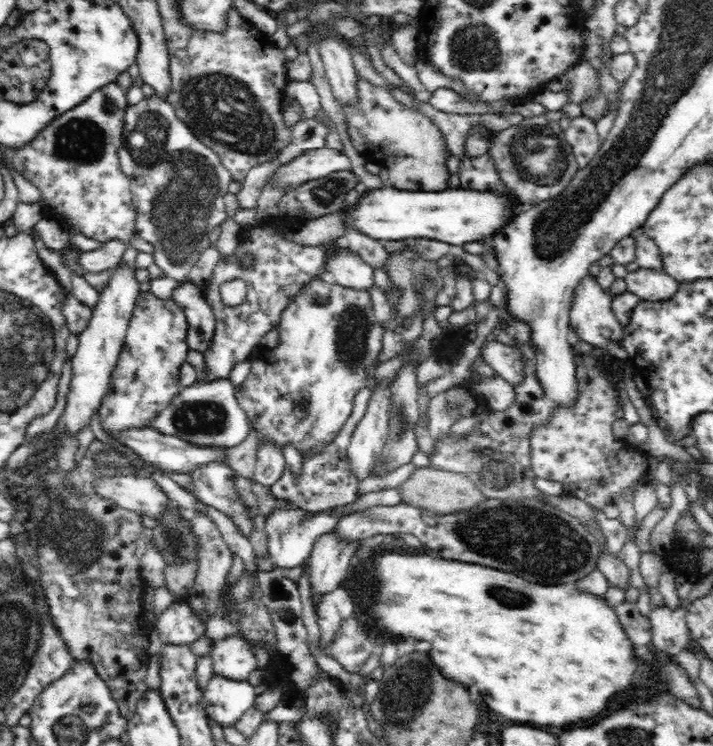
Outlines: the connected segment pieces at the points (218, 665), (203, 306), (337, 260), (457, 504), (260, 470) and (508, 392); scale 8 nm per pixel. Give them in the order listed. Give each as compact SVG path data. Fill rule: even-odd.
M230 634L214 646L211 654L214 676L246 681L257 668L254 646L241 634Z
M185 281L174 290L171 298L186 315L186 338L190 350L206 354L214 338L215 316L205 300L204 289Z
M340 249L327 262L327 276L332 282L354 290L369 291L376 286L372 267L348 249Z
M434 466L417 468L410 476L410 480L406 480L400 488L402 488L404 502L438 515L452 515L456 512L468 511L472 507L478 507L478 504L486 499L482 491L465 474L440 470Z
M266 443L258 449L253 479L271 487L283 477L286 468L283 451Z
M502 377L474 381L471 388L476 394L480 394L491 410L508 410L516 398L515 387Z

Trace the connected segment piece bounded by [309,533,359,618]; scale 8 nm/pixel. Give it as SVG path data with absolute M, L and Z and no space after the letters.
M322 534L309 556L310 601L314 617L319 600L348 580L352 558L358 550L357 544L345 544L335 534Z

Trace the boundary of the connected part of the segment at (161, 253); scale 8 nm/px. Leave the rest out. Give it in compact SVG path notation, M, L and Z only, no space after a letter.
M157 95L152 98L144 99L138 104L128 105L126 107L123 145L119 147L118 155L121 170L130 179L132 202L136 210L135 225L137 234L155 248L153 252L155 263L163 270L166 277L185 281L187 279L186 276L188 276L190 270L192 270L192 266L198 262L200 254L210 246L210 232L219 228L220 224L229 218L229 216L226 216L226 206L222 198L228 194L228 184L230 184L230 181L233 179L230 171L221 164L220 158L217 156L216 152L210 149L210 147L207 147L197 135L192 133L190 127L186 126L186 123L182 121L181 118L178 118L178 115L174 112L174 107Z

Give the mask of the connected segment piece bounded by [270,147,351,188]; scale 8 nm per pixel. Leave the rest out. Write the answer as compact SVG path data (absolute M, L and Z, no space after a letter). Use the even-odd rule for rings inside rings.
M328 147L307 151L304 156L298 156L290 164L282 166L270 183L296 188L305 182L324 178L335 172L351 171L348 156L341 151Z

